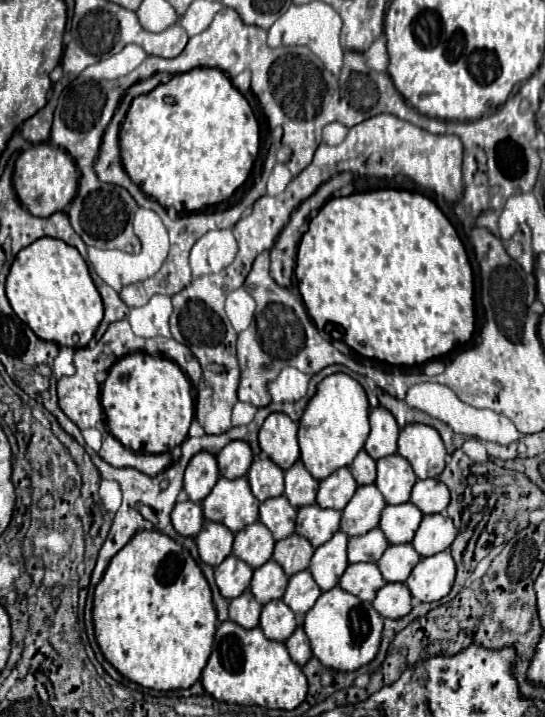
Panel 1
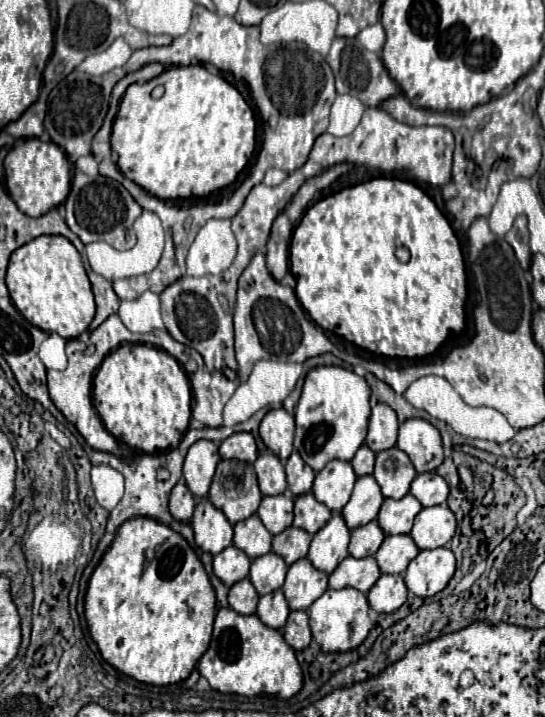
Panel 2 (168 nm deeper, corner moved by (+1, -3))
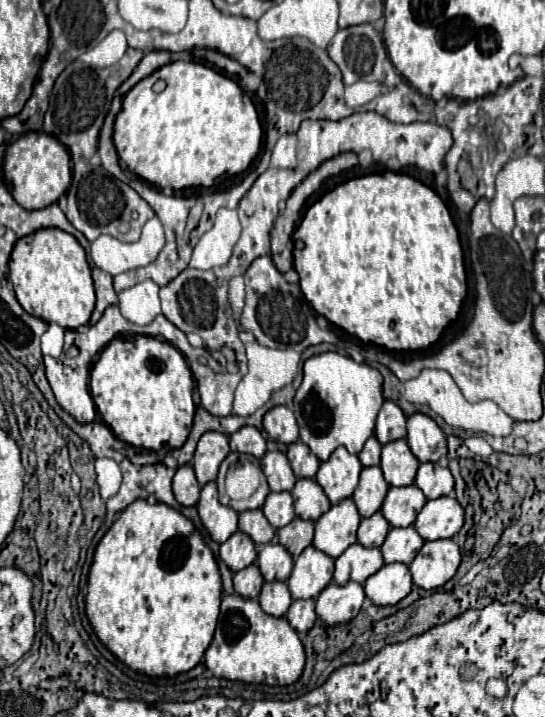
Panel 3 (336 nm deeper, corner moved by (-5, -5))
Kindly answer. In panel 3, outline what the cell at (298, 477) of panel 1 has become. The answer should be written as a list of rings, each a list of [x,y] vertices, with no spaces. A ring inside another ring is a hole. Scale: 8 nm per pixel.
[[[291,443],[287,449],[289,463],[293,467],[295,477],[299,479],[313,479],[319,469],[319,459],[307,449],[303,443]]]

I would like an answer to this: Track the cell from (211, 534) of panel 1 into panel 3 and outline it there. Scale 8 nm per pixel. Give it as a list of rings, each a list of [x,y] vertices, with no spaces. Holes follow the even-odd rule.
[[[207,483],[201,489],[201,497],[197,501],[197,511],[203,527],[209,531],[211,539],[217,543],[225,543],[237,531],[237,513],[219,503],[215,483]]]

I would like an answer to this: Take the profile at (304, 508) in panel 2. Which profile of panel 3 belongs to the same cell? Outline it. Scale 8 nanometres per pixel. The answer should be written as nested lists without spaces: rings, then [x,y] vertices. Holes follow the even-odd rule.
[[[297,481],[291,495],[295,501],[295,513],[301,519],[317,521],[323,513],[327,513],[327,509],[331,509],[327,495],[319,489],[317,481]]]

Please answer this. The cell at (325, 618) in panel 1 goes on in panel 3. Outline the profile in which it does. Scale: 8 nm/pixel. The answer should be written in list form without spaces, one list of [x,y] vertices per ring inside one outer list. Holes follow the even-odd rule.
[[[349,581],[343,587],[329,583],[315,599],[315,613],[327,627],[335,627],[353,621],[359,615],[363,601],[365,591],[361,583]]]

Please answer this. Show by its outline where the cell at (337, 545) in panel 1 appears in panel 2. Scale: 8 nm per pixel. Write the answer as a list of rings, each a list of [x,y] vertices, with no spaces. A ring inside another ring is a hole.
[[[333,513],[329,523],[325,523],[325,527],[321,527],[311,541],[307,559],[321,571],[331,573],[349,553],[347,553],[347,545],[349,545],[349,527],[345,525],[345,519],[341,513]]]

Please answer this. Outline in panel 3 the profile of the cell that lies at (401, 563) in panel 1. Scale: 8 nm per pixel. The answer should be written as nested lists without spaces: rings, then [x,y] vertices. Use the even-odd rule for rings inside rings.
[[[415,527],[407,529],[391,529],[385,543],[381,545],[381,553],[385,563],[405,563],[409,565],[419,549],[423,547],[423,539],[415,531]]]

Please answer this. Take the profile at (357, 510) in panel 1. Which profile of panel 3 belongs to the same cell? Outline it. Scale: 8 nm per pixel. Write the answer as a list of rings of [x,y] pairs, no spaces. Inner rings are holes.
[[[379,467],[363,469],[359,485],[353,493],[353,501],[357,505],[359,515],[365,519],[365,517],[371,517],[373,513],[377,513],[383,505],[387,491],[389,491],[389,485],[385,483]]]

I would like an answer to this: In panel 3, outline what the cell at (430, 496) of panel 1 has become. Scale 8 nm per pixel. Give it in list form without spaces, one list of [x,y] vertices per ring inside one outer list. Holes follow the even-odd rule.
[[[423,463],[417,471],[415,485],[423,491],[427,499],[447,497],[453,491],[453,477],[447,467],[439,467],[435,463]]]

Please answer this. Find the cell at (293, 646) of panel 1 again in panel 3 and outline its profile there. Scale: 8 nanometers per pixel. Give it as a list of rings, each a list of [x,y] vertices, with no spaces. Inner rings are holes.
[[[299,599],[299,601],[293,601],[291,603],[291,609],[287,611],[287,617],[289,625],[299,633],[299,635],[305,635],[317,621],[317,615],[315,615],[315,601],[313,599]]]

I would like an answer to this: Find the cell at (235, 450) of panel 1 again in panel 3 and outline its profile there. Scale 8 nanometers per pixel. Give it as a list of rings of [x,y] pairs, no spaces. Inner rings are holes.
[[[243,427],[239,433],[233,433],[229,437],[229,445],[231,445],[231,451],[237,451],[237,453],[249,453],[257,459],[261,459],[267,451],[267,445],[265,445],[265,439],[261,435],[261,431],[257,431],[255,427]]]

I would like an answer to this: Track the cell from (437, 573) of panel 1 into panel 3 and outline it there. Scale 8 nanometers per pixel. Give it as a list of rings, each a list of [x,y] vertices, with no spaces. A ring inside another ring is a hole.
[[[427,541],[417,557],[411,561],[409,571],[413,583],[421,589],[437,589],[445,585],[457,571],[461,563],[461,553],[457,543],[447,541]]]

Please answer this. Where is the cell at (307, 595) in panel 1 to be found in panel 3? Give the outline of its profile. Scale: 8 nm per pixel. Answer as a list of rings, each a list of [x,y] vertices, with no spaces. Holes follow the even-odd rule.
[[[307,547],[295,561],[287,579],[293,599],[315,599],[333,581],[333,559]]]

